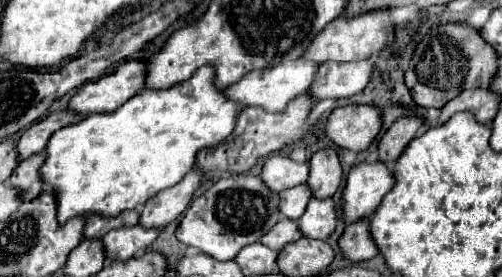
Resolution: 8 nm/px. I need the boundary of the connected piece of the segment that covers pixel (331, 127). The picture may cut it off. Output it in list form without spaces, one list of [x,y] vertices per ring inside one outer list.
[[[349,105],[337,107],[327,121],[325,135],[335,143],[335,147],[365,151],[381,129],[381,115],[377,107],[369,105]]]

